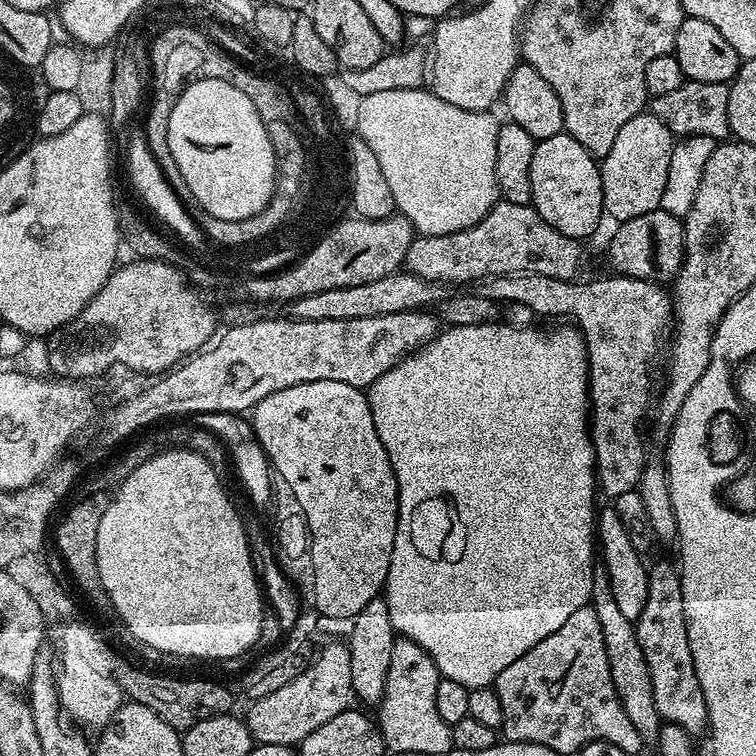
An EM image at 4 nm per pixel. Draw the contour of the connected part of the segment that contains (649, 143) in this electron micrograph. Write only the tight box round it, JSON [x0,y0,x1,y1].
[599,111,673,222]

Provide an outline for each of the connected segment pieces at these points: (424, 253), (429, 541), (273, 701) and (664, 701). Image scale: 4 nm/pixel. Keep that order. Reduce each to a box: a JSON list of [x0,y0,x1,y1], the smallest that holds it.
[[404,201,584,286],[367,322,598,689],[246,643,353,746],[636,617,706,734]]

